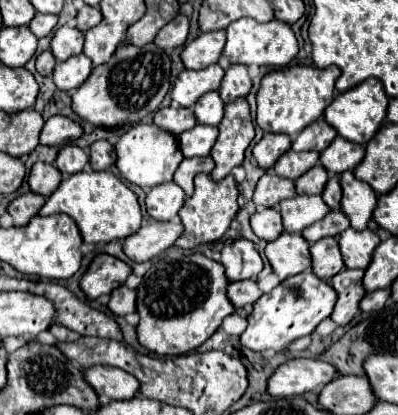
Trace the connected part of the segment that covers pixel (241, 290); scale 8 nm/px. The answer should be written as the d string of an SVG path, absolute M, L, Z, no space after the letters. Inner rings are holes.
M253 278L251 280L243 280L243 282L229 282L229 286L227 286L229 302L235 308L243 308L245 304L255 304L261 294L263 292L257 288L257 282Z

